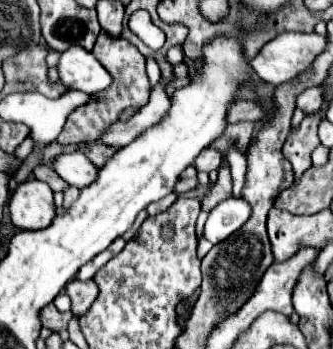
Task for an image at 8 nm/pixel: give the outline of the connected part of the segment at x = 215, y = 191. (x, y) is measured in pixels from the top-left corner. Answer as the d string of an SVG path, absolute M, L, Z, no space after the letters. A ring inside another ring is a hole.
M221 167L217 183L213 183L211 191L201 199L201 209L211 211L217 203L229 197L231 197L231 173L229 173L229 167Z

